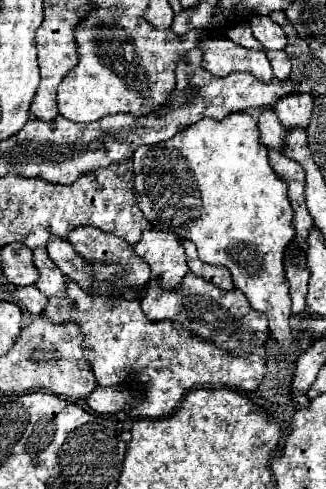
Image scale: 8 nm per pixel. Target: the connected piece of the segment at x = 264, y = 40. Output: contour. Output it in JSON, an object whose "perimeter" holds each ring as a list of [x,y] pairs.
{"perimeter":[[[253,16],[251,18],[251,30],[253,36],[267,48],[267,50],[283,50],[287,44],[287,36],[283,28],[273,24],[269,16]]]}

